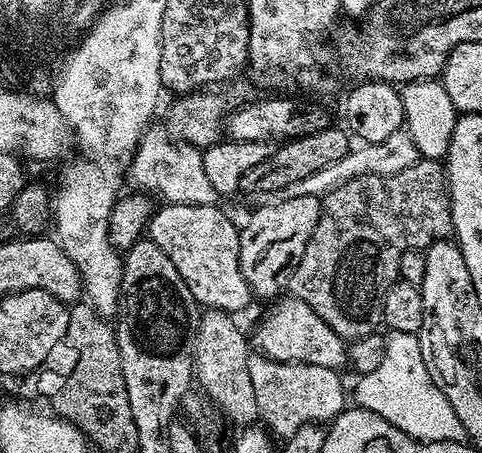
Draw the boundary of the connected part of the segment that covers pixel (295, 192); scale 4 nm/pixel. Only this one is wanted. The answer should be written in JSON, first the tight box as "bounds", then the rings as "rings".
{"bounds":[270,128,420,203],"rings":[[[406,128],[397,130],[389,139],[381,139],[381,143],[360,144],[352,148],[345,159],[337,159],[337,163],[329,163],[329,167],[321,167],[321,171],[313,171],[313,175],[305,175],[297,183],[289,183],[289,187],[281,187],[276,193],[270,194],[270,203],[285,203],[285,199],[297,199],[301,195],[313,195],[320,199],[332,193],[337,187],[349,183],[358,177],[388,177],[397,175],[409,167],[413,167],[416,161],[420,160],[419,149],[413,143],[413,139],[407,133]]]}

